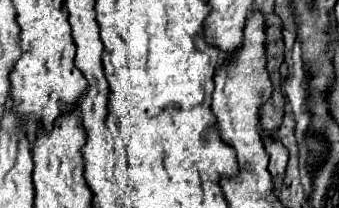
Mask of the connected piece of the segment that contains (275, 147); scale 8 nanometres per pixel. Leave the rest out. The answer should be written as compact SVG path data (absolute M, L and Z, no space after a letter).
M264 139L264 145L266 145L266 151L270 155L270 165L268 165L268 171L272 173L272 181L274 181L274 187L280 189L282 183L284 183L284 173L286 173L286 165L288 165L288 149L276 139Z

